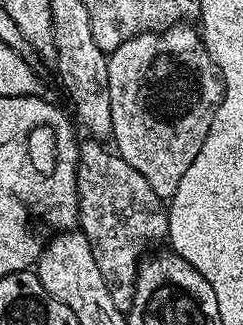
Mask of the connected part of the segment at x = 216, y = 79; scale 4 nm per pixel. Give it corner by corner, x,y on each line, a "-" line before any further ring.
187,23
177,24
174,28
165,28
158,32
141,32
140,35
122,42
118,50
110,53
108,56
108,81
110,82
110,118
112,119
111,139
116,140
115,151
130,166
134,166
134,170
138,170
138,174
142,174
142,178
146,178
146,182
150,182
150,190
154,190
154,194
158,194
165,202
171,201
172,195
178,190
178,182
182,182
182,178
186,178
186,170
190,170
190,162
194,162
194,158
198,158
198,150
202,150
202,142
206,142
206,138
210,134
216,105
224,96
224,81
220,78
220,71
216,68
216,63
210,58
208,47
205,46
201,33

